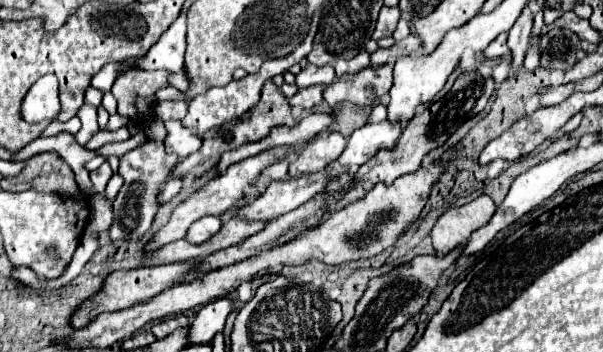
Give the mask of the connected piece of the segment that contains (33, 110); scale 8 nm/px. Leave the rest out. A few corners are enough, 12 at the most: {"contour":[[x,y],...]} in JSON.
{"contour":[[57,78],[29,88],[21,116],[35,124],[59,114]]}

